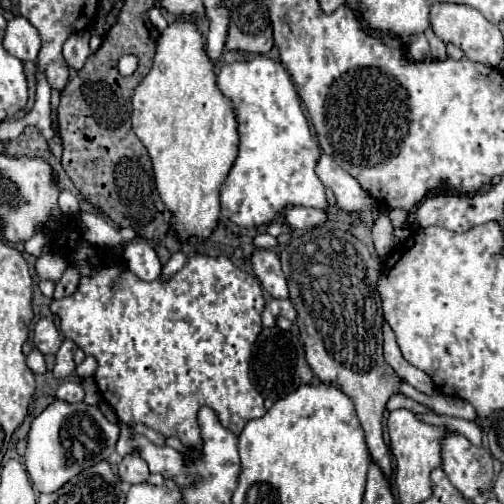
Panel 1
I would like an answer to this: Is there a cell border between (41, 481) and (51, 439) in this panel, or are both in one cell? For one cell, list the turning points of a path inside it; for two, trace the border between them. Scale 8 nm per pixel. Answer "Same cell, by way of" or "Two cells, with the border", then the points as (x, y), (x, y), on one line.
Same cell, by way of (36, 469)

